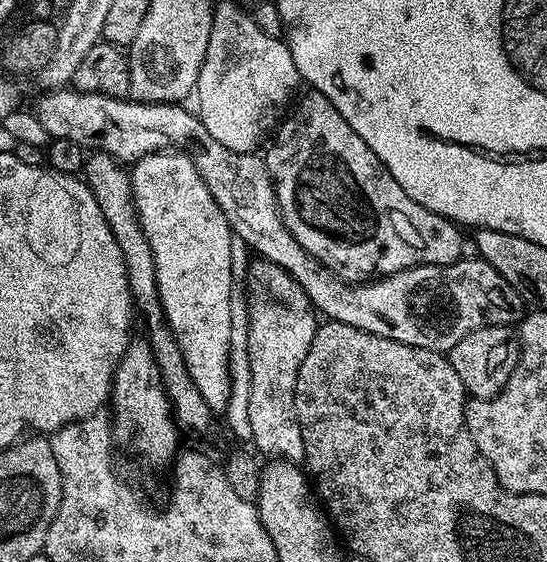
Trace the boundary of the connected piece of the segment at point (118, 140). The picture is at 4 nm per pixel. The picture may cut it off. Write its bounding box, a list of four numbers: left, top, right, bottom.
[32,89,523,353]

